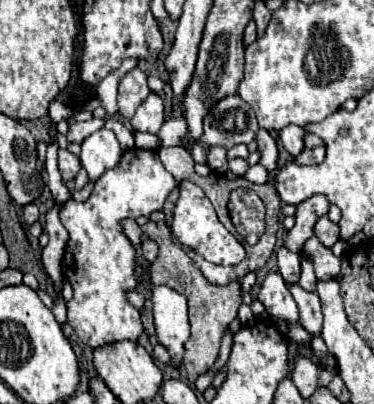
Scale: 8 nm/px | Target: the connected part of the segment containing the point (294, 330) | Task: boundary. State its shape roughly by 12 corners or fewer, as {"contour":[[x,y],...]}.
{"contour":[[299,324],[289,326],[293,342],[311,342],[311,336]]}

